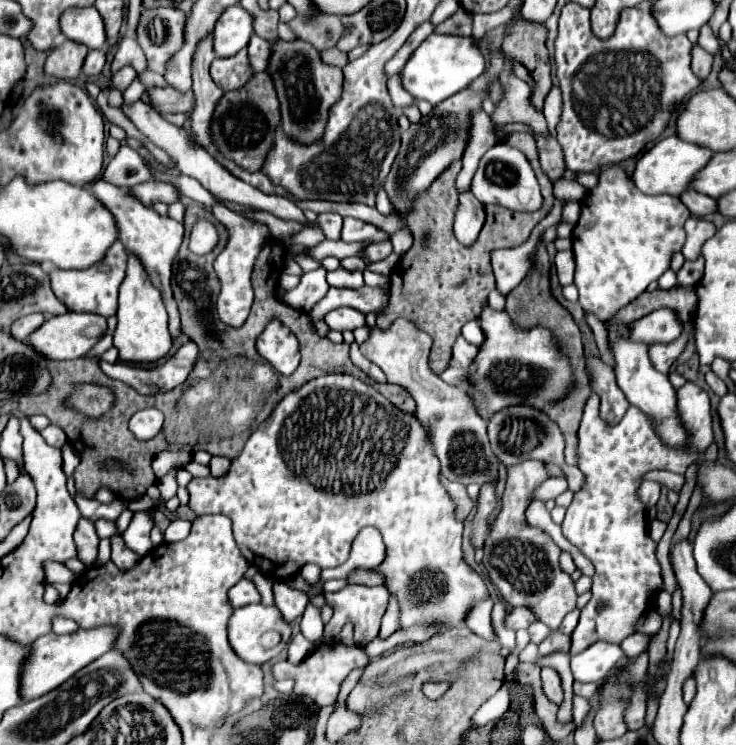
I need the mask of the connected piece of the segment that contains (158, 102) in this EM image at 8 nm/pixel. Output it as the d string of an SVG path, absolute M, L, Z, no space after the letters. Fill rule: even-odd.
M146 88L152 98L152 104L158 112L192 112L194 108L194 94L192 90L180 94L172 88Z

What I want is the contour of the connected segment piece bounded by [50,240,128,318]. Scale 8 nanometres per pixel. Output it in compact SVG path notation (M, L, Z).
M120 240L108 250L106 258L86 270L52 270L50 280L52 280L52 290L54 294L66 302L66 306L74 312L94 312L100 316L112 316L116 310L116 300L118 300L118 288L126 276L126 260L128 252Z

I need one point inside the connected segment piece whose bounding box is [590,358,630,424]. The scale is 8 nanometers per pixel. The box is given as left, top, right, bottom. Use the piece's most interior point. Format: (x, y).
(613, 404)

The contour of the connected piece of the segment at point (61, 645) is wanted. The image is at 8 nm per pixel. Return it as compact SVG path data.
M100 626L100 630L84 630L78 628L72 634L64 634L58 636L54 632L44 634L42 638L38 638L36 642L32 642L32 650L28 654L28 660L24 664L22 670L22 700L34 700L40 698L44 694L48 694L50 690L58 688L60 684L64 684L70 676L74 676L80 668L87 666L92 660L96 660L98 656L106 654L112 650L112 647L120 634L118 626Z

